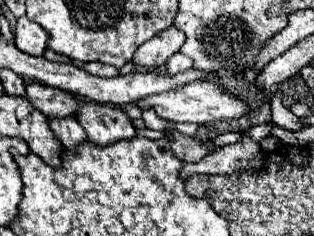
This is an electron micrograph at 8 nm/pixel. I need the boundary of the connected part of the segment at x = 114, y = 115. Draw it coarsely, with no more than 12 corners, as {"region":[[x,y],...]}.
{"region":[[82,103],[76,119],[92,145],[136,135],[112,105]]}

